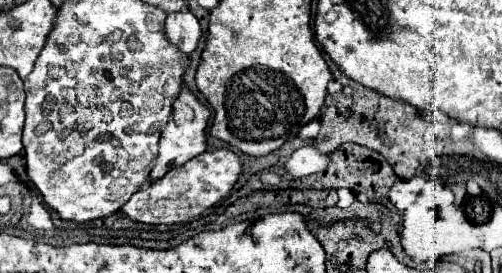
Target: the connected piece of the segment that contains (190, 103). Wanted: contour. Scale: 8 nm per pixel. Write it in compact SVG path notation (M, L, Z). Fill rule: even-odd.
M183 86L181 94L177 96L175 100L175 108L171 112L171 118L167 122L167 126L163 128L161 132L161 140L159 140L159 156L157 156L157 162L151 170L151 180L157 180L161 178L165 172L169 172L171 168L175 166L181 166L185 164L187 160L199 156L201 152L207 150L207 138L205 138L205 128L207 128L207 122L209 122L209 116L211 112L195 98L193 92L187 90L187 86Z

